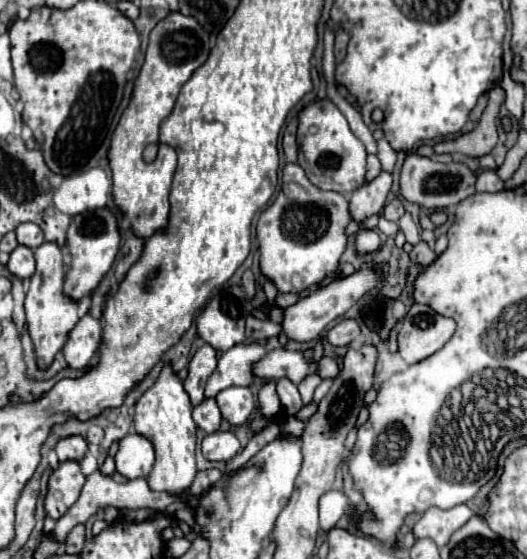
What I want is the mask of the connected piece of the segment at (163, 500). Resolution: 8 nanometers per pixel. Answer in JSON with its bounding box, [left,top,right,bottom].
[53,469,179,541]

